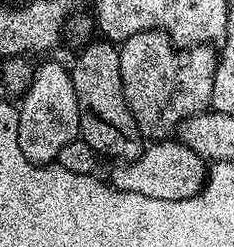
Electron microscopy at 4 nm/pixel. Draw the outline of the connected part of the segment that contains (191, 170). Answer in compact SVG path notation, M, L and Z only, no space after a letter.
M154 140L143 149L139 158L117 163L113 168L108 182L115 190L152 196L152 200L186 200L196 196L206 185L208 162L180 141Z

